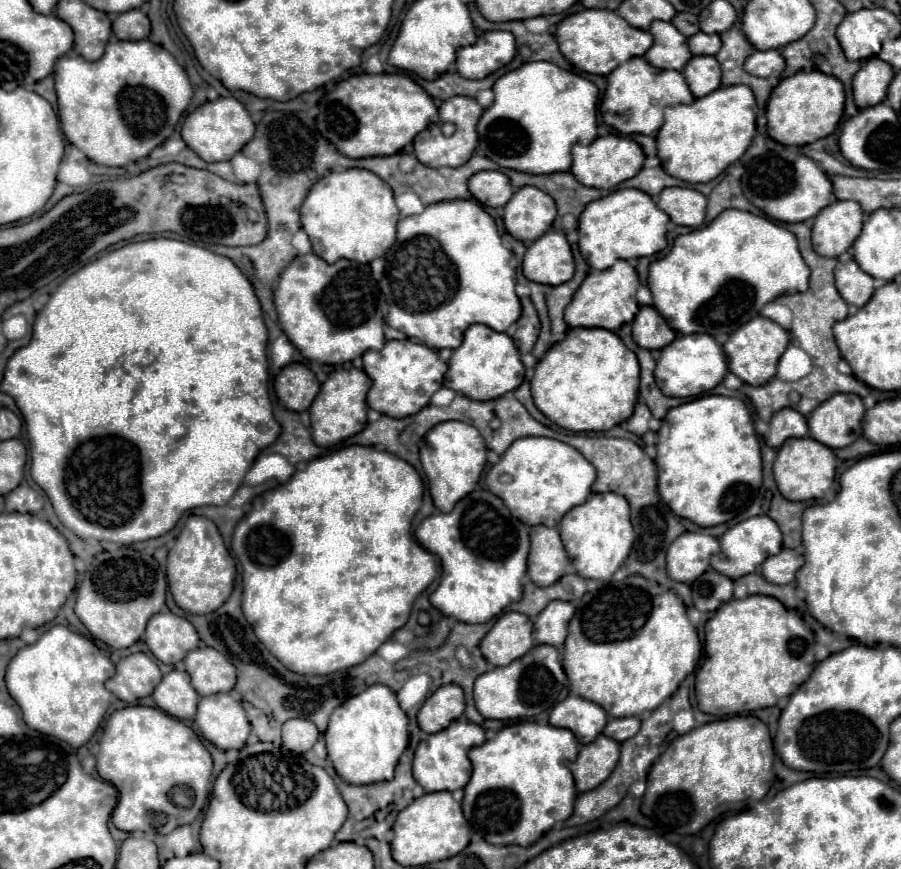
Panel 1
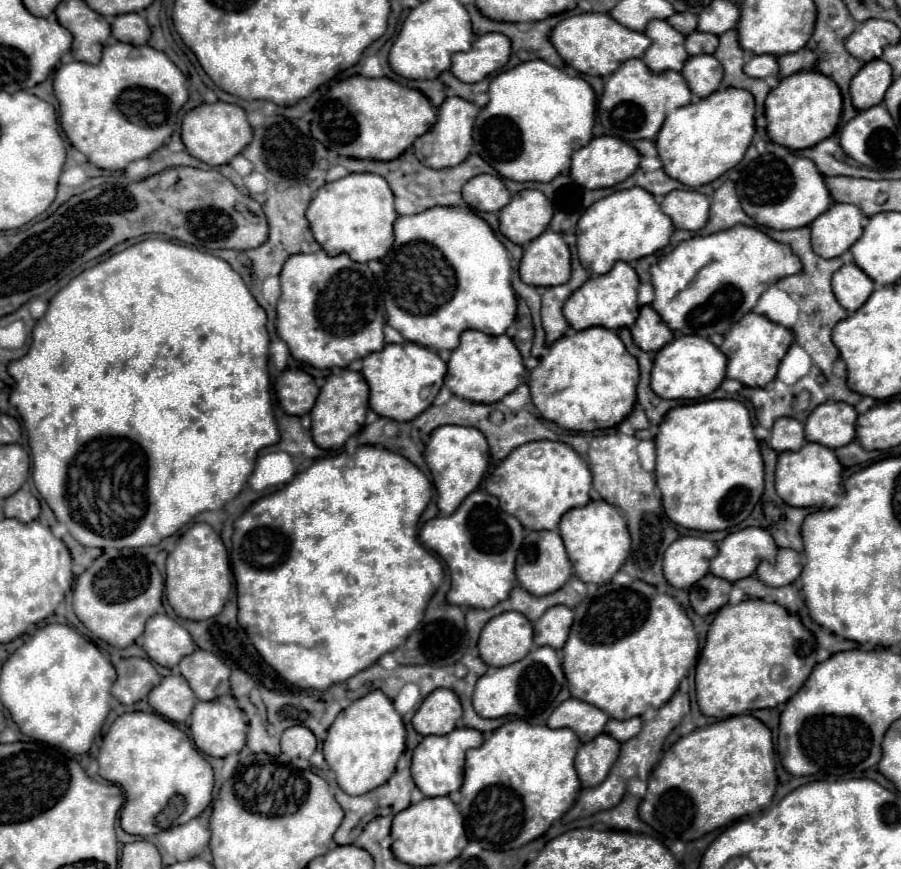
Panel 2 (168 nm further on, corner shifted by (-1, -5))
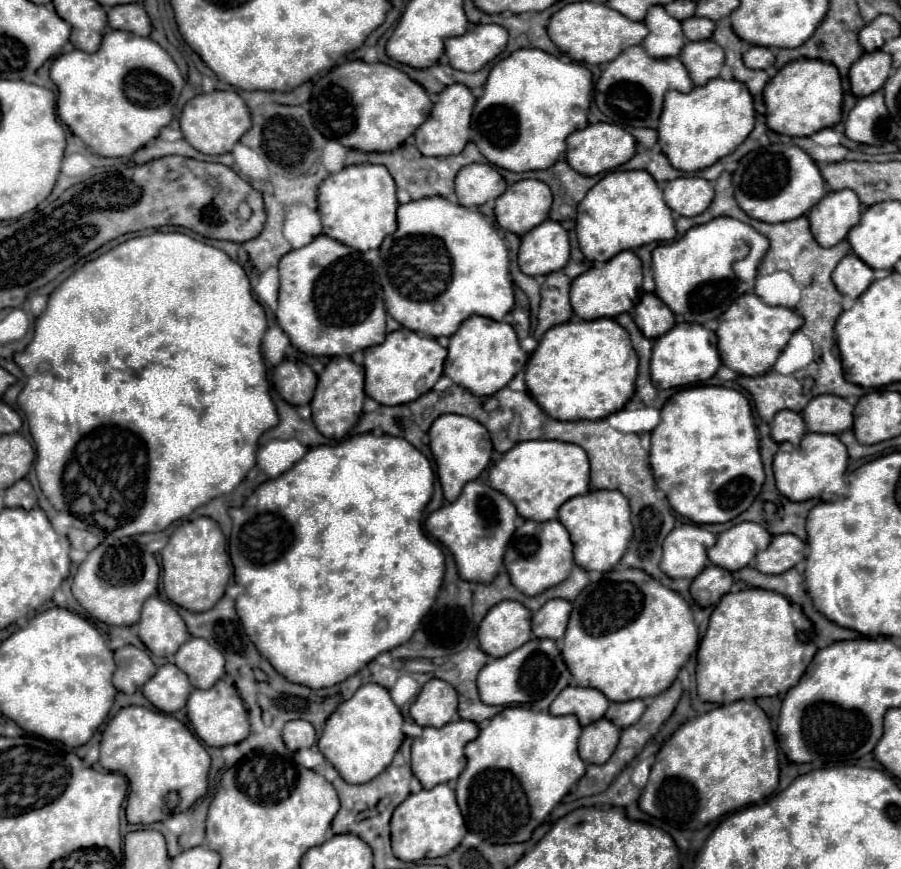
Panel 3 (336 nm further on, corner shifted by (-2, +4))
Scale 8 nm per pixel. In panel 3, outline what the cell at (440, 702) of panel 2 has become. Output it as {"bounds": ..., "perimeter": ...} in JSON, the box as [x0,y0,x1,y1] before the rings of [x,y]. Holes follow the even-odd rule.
{"bounds":[410,679,456,727],"perimeter":[[[430,679],[412,703],[410,715],[420,727],[442,727],[452,721],[456,707],[456,689],[442,679]]]}

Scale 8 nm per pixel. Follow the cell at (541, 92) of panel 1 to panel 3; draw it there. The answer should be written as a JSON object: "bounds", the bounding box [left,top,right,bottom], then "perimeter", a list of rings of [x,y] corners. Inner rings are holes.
{"bounds":[472,49,592,171],"perimeter":[[[518,49],[498,61],[472,113],[472,141],[496,167],[534,171],[552,167],[566,151],[566,137],[588,125],[592,75],[580,63],[564,63],[542,49]]]}

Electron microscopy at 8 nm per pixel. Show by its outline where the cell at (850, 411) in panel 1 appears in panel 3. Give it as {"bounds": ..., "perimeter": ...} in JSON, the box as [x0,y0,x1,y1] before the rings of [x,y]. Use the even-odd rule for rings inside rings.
{"bounds":[802,395,852,433],"perimeter":[[[818,395],[802,411],[808,431],[832,433],[852,429],[852,405],[836,395]]]}

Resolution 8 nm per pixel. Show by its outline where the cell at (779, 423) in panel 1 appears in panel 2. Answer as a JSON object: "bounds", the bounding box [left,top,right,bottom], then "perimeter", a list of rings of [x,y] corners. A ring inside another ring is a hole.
{"bounds":[769,418,805,452],"perimeter":[[[779,418],[773,424],[769,446],[775,452],[785,450],[799,450],[805,444],[805,430],[803,424],[795,418]]]}

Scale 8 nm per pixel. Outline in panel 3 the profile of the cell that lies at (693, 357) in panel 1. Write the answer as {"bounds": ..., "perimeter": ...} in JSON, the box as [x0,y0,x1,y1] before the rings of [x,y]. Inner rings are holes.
{"bounds":[650,323,722,389],"perimeter":[[[698,323],[674,325],[674,329],[670,329],[668,333],[664,333],[654,341],[652,363],[650,363],[654,385],[658,385],[658,389],[672,389],[672,387],[688,387],[688,385],[698,385],[702,381],[708,381],[722,365],[716,343],[718,339],[714,337],[714,331]]]}

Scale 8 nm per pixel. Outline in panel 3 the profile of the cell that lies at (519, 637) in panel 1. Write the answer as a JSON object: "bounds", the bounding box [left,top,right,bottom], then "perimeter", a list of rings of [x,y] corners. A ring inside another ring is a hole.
{"bounds":[478,601,532,657],"perimeter":[[[518,601],[494,605],[478,627],[478,641],[490,657],[504,657],[532,639],[532,613]]]}

